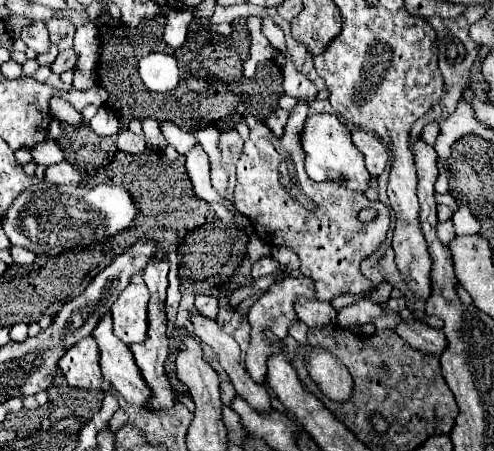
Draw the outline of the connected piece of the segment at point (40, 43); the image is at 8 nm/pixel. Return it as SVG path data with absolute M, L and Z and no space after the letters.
M35 21L27 27L21 29L21 39L25 41L25 45L37 53L47 51L49 47L49 33L47 33L47 25L43 21Z

